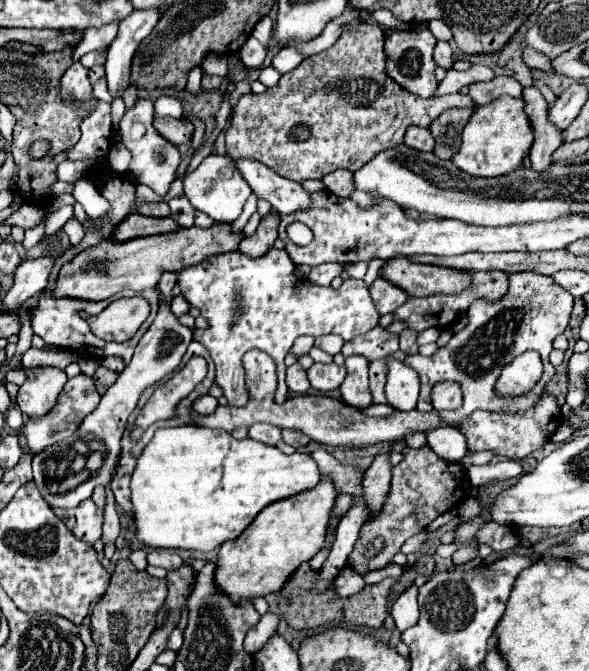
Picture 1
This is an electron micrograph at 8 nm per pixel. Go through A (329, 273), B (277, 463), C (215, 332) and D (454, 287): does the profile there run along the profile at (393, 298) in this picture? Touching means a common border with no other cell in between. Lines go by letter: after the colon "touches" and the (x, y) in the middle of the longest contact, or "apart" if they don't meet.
A: apart
B: apart
C: touches (373, 301)
D: touches (397, 285)

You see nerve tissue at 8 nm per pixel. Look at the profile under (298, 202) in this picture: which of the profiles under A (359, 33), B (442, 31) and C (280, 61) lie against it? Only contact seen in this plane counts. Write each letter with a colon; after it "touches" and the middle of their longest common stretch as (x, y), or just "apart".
A: touches (268, 166)
B: apart
C: apart

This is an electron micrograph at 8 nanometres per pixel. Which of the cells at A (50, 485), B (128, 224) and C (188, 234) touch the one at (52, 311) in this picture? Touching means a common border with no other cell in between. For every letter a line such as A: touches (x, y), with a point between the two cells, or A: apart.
A: touches (151, 323)
B: apart
C: touches (77, 297)

